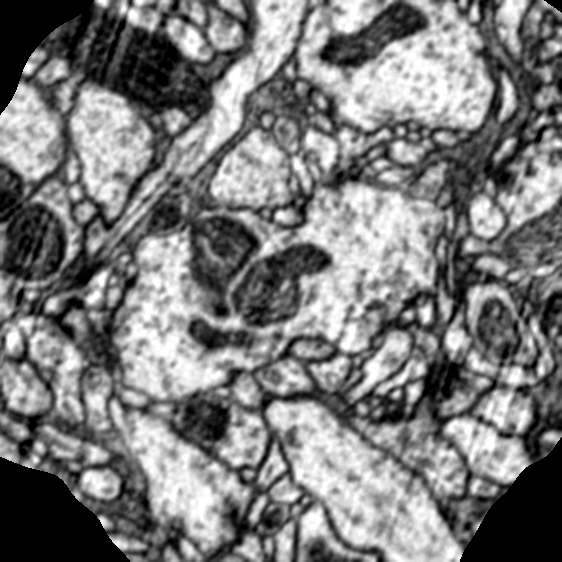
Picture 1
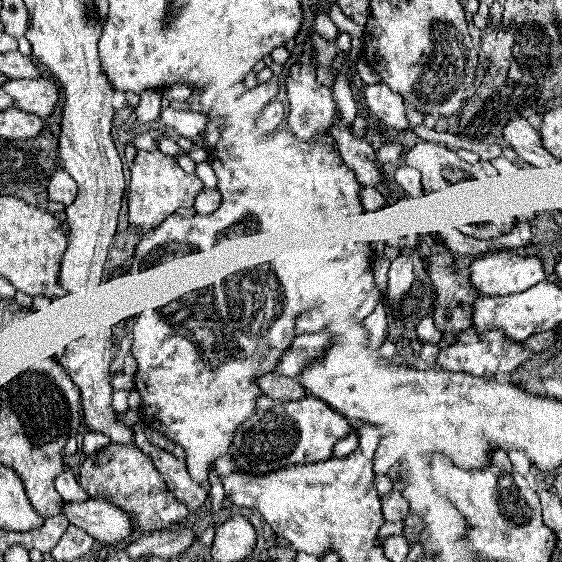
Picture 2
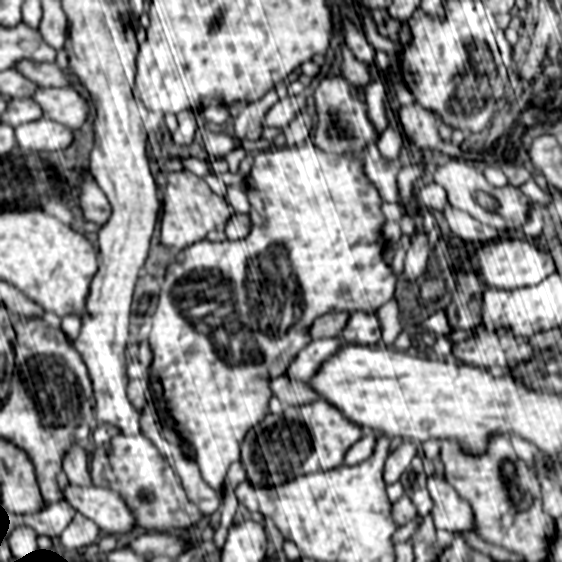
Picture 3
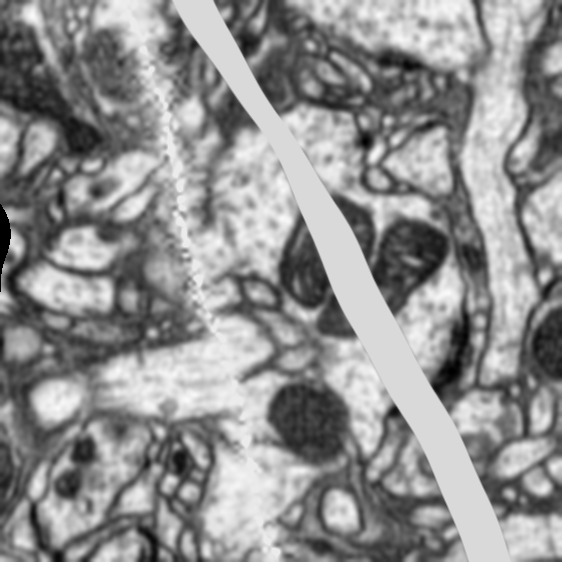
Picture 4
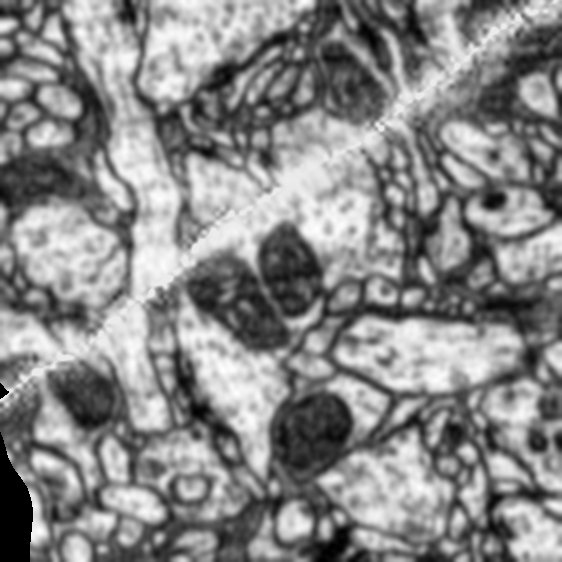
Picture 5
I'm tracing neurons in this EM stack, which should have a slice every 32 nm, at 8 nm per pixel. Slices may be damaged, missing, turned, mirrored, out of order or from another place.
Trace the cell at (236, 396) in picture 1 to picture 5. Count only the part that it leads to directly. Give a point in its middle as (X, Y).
(319, 369)

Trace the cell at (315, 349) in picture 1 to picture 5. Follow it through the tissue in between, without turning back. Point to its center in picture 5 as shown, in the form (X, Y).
(342, 300)

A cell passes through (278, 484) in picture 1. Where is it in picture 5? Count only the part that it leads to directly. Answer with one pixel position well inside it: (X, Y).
(432, 430)

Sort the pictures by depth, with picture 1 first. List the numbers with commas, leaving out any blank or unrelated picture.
1, 2, 3, 4, 5

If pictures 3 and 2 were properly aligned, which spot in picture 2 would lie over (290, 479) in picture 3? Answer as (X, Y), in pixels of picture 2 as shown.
(276, 472)

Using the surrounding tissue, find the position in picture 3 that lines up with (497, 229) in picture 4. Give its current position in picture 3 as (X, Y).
(118, 276)

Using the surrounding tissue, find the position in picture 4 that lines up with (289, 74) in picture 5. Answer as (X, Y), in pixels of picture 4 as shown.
(325, 66)

